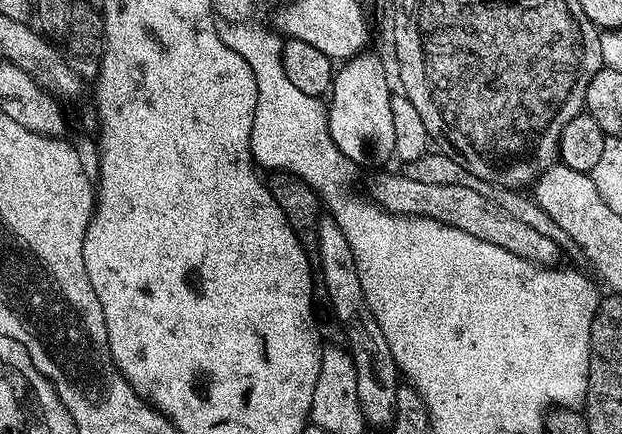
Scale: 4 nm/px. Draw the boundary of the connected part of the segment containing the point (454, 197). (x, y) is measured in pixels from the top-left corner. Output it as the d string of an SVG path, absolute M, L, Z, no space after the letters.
M374 173L370 179L370 195L377 206L387 210L392 215L404 215L413 217L419 215L425 219L432 221L440 221L449 227L460 229L464 233L468 233L472 237L476 237L486 244L500 245L500 249L508 249L508 253L516 253L519 259L527 259L529 263L539 265L554 265L557 259L560 259L560 252L556 241L548 241L548 237L543 237L541 233L536 233L536 229L532 229L532 225L524 225L524 221L516 221L516 217L512 217L508 213L504 213L493 199L484 197L480 193L476 193L476 189L468 189L464 185L424 185L424 181L412 181L412 177L408 177L405 173L398 175L378 175L382 173Z

